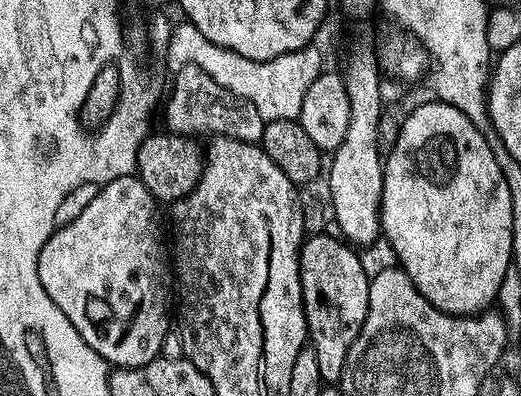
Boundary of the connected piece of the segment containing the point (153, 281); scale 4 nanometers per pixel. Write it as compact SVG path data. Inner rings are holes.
M125 174L105 183L99 189L96 200L92 200L92 204L88 204L88 208L84 208L84 212L80 212L80 216L76 216L76 220L72 220L67 226L57 227L44 244L44 248L40 248L38 275L40 276L40 284L44 284L44 292L48 292L52 304L56 304L56 308L60 308L64 312L64 316L68 316L68 320L72 320L72 328L76 328L76 332L80 332L84 341L114 368L143 366L159 357L162 353L164 336L168 332L168 326L166 326L168 254L167 251L166 254L162 251L162 226L158 223L158 210L160 210L160 203L154 199L152 192L148 192L148 188L144 188L142 181L134 174Z

